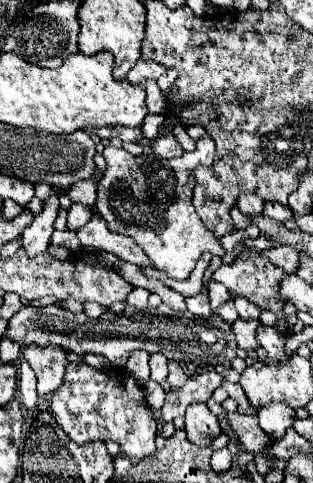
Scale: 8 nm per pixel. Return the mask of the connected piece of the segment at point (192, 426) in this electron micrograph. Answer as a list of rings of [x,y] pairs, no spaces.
[[[191,404],[185,412],[185,432],[195,446],[211,446],[221,434],[221,428],[217,416],[207,404]]]

